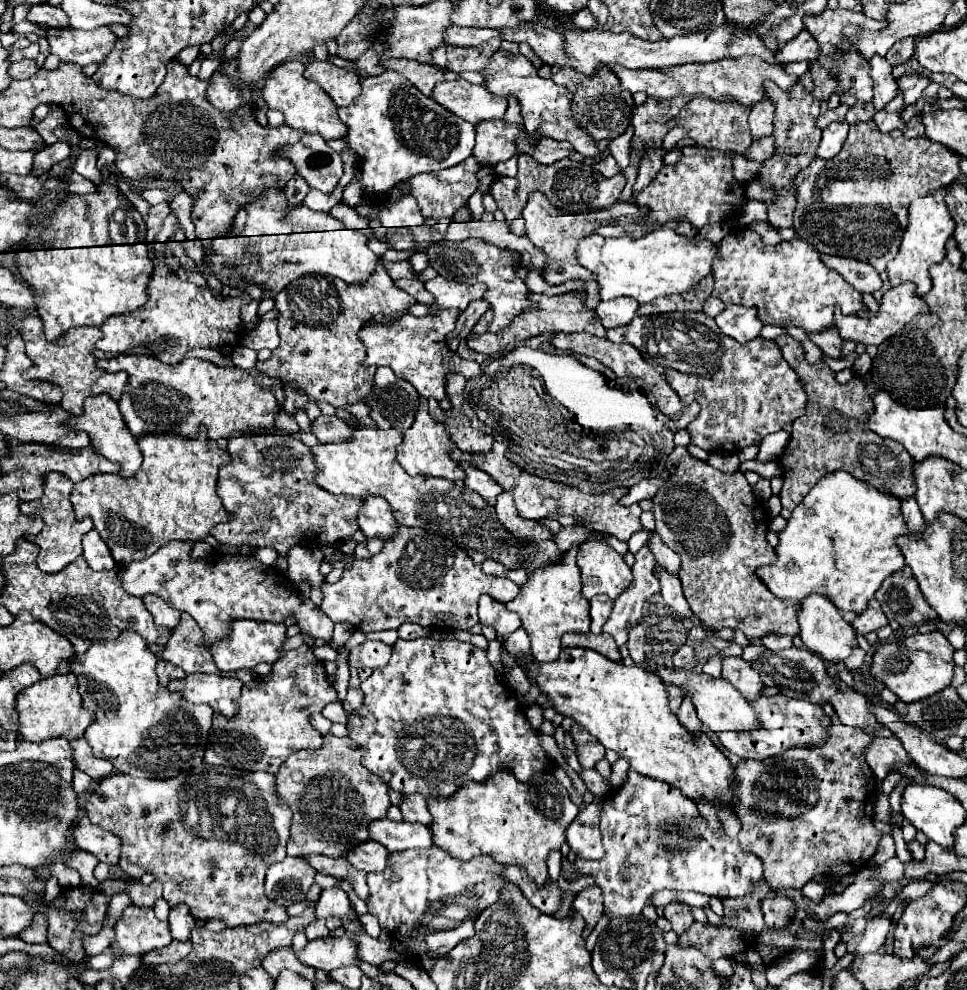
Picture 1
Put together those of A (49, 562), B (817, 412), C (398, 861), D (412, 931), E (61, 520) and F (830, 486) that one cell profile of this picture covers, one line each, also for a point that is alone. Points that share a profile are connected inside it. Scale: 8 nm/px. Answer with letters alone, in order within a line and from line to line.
A E
B
C D
F

